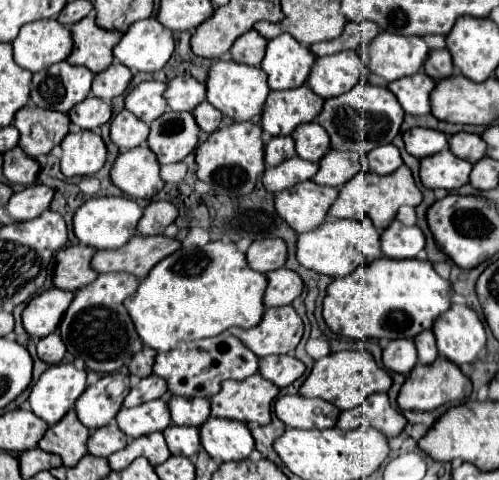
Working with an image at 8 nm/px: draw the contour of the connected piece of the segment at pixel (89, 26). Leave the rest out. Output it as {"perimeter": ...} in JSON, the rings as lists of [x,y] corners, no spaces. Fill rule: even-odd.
{"perimeter":[[[92,16],[76,22],[70,30],[74,38],[74,50],[68,56],[68,62],[72,66],[86,66],[94,74],[98,74],[112,64],[112,48],[120,42],[120,32],[98,28]]]}

